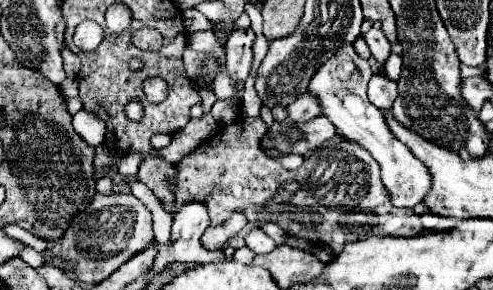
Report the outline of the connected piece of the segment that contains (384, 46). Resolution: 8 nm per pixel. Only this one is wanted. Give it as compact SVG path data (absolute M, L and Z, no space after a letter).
M371 28L367 34L363 34L363 38L367 40L373 58L375 58L379 64L385 64L385 62L387 62L387 56L391 56L391 42L387 40L387 36L385 36L381 30Z

